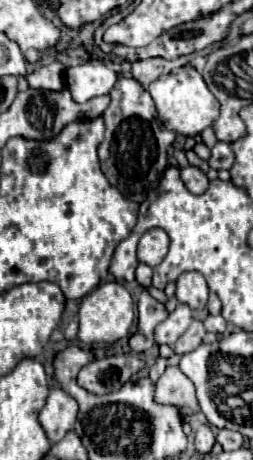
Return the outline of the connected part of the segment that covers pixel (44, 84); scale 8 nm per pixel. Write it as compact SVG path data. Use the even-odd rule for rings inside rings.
M54 60L50 64L40 66L32 74L26 76L30 88L42 88L42 90L62 90L64 88L64 66Z

